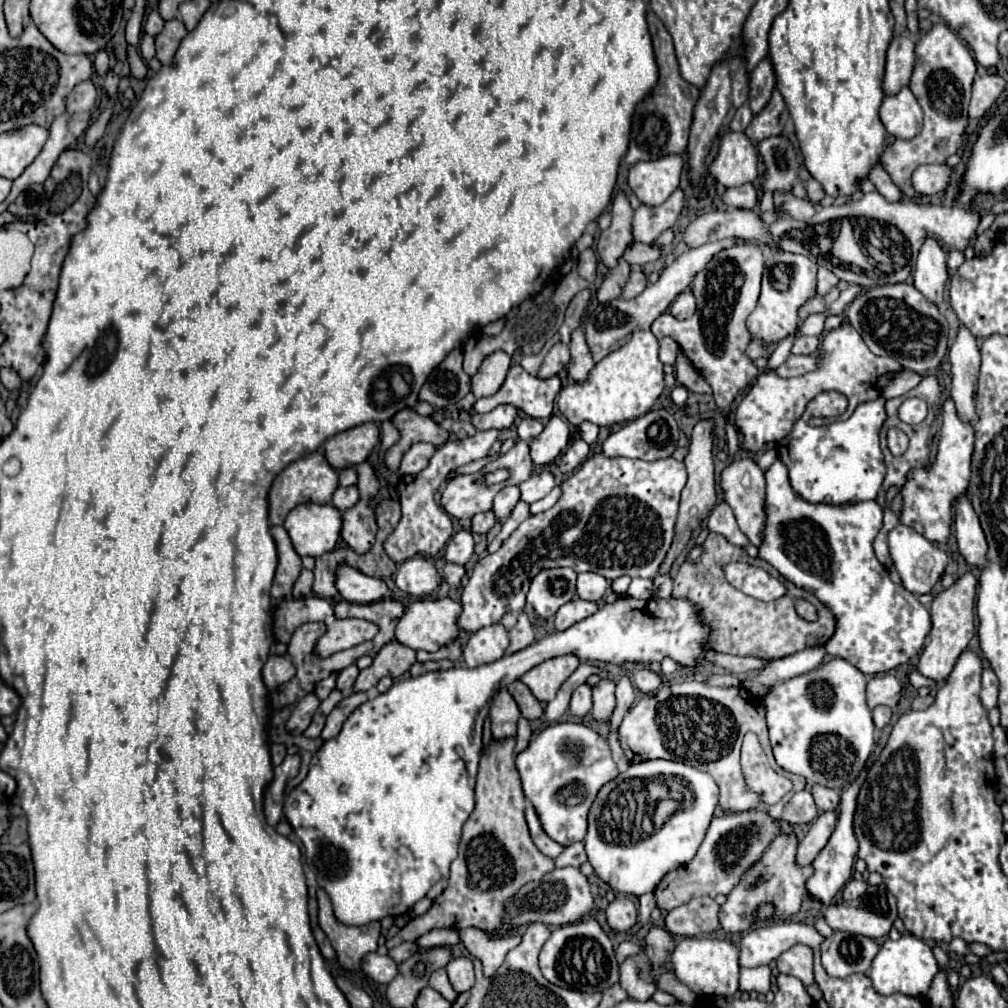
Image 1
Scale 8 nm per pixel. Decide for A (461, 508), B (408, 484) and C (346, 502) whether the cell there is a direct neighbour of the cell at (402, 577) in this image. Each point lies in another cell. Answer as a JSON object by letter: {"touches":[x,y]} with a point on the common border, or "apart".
{"A":"apart","B":{"touches":[413,556]},"C":"apart"}

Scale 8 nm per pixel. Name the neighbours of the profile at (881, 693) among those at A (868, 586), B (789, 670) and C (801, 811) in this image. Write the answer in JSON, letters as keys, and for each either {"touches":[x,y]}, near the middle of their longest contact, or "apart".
{"A":{"touches":[880,673]},"B":"apart","C":"apart"}

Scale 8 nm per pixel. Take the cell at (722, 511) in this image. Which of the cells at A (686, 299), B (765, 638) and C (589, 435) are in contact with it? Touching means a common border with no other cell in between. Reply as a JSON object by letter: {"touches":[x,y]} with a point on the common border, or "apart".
{"A":"apart","B":{"touches":[734,544]},"C":"apart"}

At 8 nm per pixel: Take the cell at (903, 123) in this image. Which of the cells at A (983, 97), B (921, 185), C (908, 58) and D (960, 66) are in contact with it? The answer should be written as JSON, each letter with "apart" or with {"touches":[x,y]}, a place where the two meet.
{"A":"apart","B":"apart","C":{"touches":[898,91]},"D":{"touches":[921,111]}}

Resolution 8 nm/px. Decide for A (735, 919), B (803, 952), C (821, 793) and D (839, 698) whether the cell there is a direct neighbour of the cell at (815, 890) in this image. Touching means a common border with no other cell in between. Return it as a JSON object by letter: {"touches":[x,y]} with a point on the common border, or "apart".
{"A":{"touches":[807,878]},"B":"apart","C":{"touches":[839,800]},"D":{"touches":[853,780]}}

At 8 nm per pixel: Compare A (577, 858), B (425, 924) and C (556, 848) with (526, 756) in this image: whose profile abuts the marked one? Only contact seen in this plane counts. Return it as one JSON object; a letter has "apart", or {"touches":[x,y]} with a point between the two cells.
{"A":{"touches":[575,841]},"B":{"touches":[520,779]},"C":{"touches":[542,825]}}

